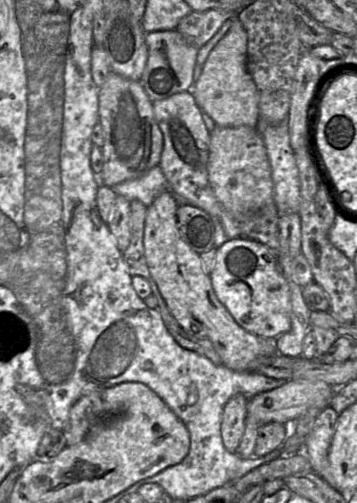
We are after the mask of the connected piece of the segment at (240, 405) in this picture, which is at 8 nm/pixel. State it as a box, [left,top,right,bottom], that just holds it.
[221,396,248,453]

